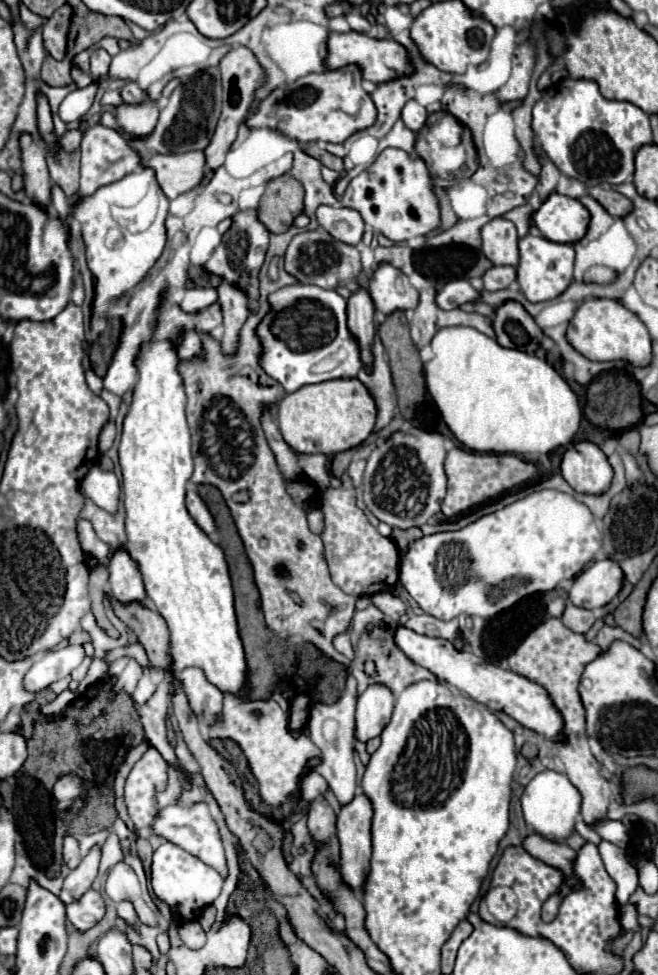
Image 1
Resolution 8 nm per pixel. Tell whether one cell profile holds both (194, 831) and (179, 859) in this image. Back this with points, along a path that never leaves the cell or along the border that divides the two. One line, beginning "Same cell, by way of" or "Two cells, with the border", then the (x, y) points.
Two cells, with the border (165, 840), (181, 847), (184, 851), (194, 855), (194, 857), (198, 857), (200, 861), (218, 871), (223, 878)

